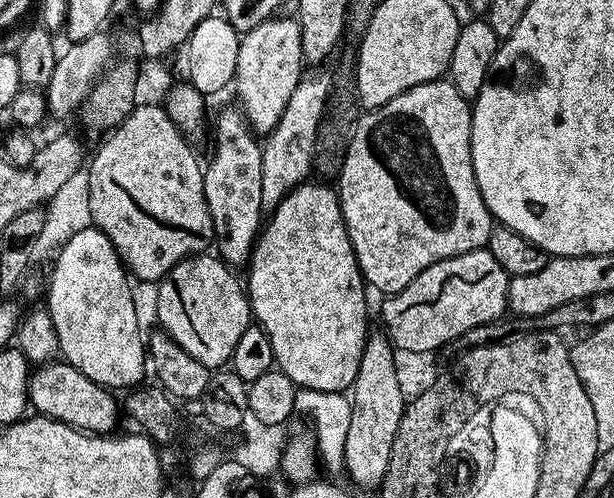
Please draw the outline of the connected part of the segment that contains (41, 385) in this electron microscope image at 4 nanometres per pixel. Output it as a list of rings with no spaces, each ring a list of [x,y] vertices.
[[[52,361],[38,366],[29,376],[28,402],[38,416],[57,419],[76,431],[91,435],[107,435],[117,423],[119,403],[112,399],[106,388],[99,386],[91,377],[79,373],[71,364],[64,361]]]

